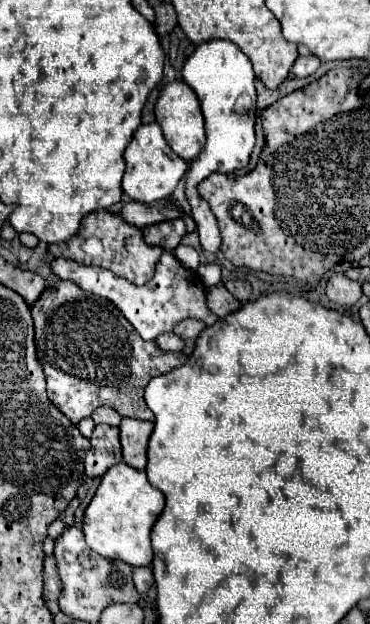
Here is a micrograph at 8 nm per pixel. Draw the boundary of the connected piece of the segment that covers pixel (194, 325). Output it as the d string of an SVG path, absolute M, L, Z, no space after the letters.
M186 319L174 327L174 335L178 335L180 339L196 339L204 327L206 325L198 319Z

